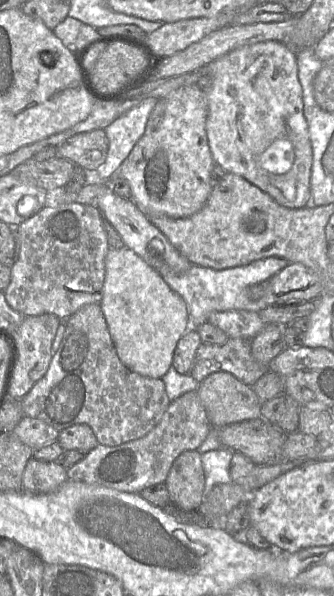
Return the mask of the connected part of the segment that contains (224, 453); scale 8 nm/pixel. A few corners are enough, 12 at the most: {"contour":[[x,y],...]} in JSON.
{"contour":[[220,448],[200,454],[203,499],[216,485],[232,482],[233,452]]}

